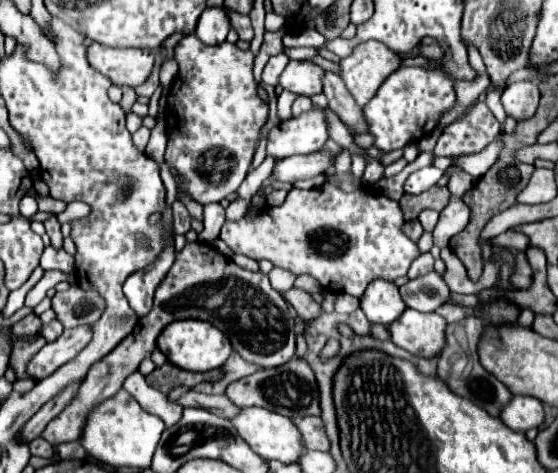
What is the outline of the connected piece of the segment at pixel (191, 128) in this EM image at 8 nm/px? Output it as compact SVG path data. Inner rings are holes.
M189 34L175 46L175 60L179 64L179 74L173 80L169 94L177 106L177 128L167 128L169 140L165 162L181 178L181 182L177 182L177 192L193 198L203 206L221 202L229 194L237 192L237 188L245 180L253 160L253 152L257 148L259 132L269 114L269 108L257 96L257 82L253 78L253 54L251 50L243 52L229 42L207 46L201 44L195 34Z

